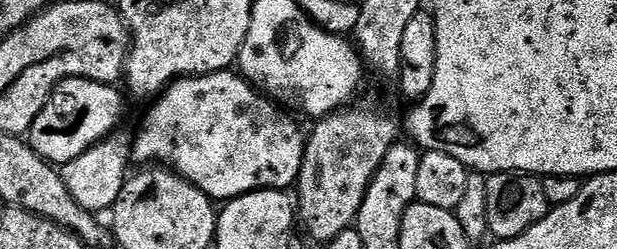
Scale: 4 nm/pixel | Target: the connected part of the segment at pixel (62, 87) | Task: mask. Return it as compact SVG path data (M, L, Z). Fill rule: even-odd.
M69 77L55 85L48 103L36 115L28 134L28 143L36 150L44 160L61 167L69 163L70 160L84 155L91 145L104 141L119 128L118 120L122 117L122 97L117 93L114 85L105 85L99 81L89 81L83 77Z

